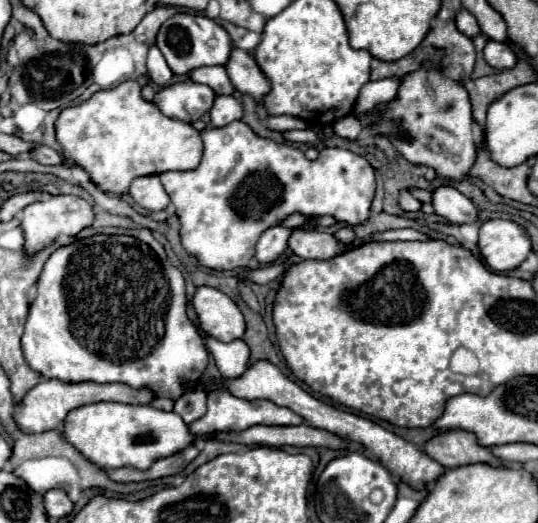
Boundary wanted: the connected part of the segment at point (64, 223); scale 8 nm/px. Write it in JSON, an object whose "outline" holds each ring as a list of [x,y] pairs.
{"outline":[[[45,196],[45,200],[29,204],[21,212],[21,228],[25,232],[25,252],[33,256],[47,244],[51,244],[59,234],[77,236],[83,228],[89,228],[95,220],[95,212],[89,202],[79,196]]]}

